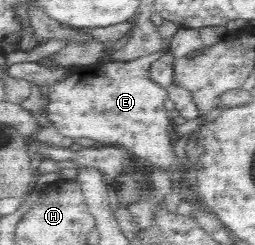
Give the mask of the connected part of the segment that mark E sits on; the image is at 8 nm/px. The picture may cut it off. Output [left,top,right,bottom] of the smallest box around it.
[43,47,182,183]

